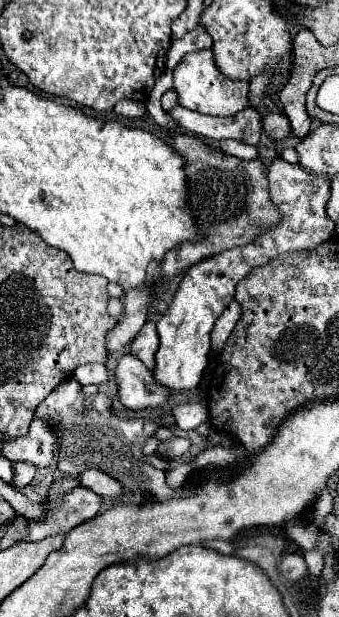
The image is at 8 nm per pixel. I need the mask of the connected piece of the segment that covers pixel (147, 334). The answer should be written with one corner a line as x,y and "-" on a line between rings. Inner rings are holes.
146,321
144,327
138,331
138,335
132,341
130,347
132,355
136,355
148,369
156,365
156,351
158,351
158,333
156,325
152,321

